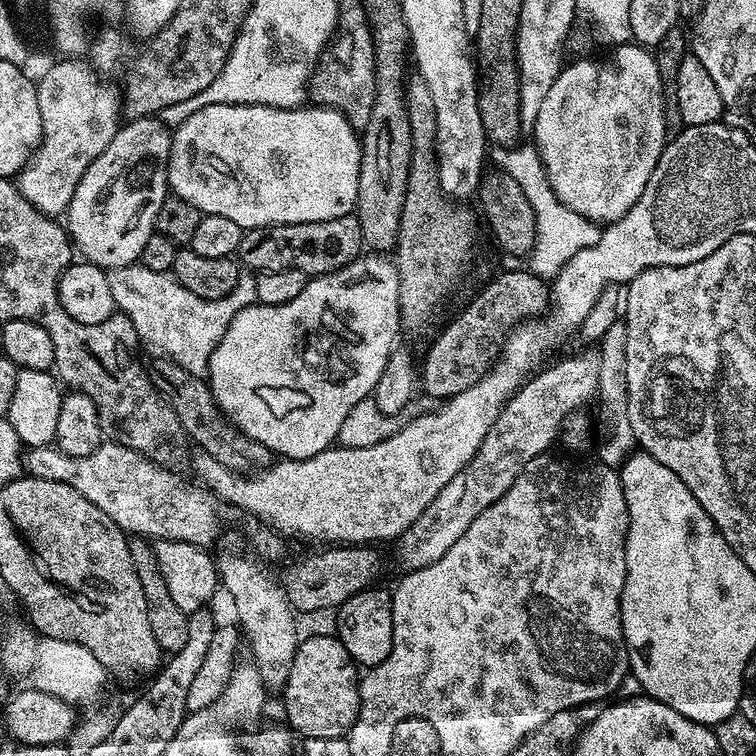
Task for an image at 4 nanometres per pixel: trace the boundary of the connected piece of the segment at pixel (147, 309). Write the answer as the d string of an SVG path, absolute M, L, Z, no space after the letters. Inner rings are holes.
M139 262L107 269L107 273L110 294L117 309L130 318L137 341L156 352L152 354L157 357L178 362L182 370L190 370L190 374L201 378L207 377L210 358L232 319L243 308L257 303L256 276L252 274L241 275L230 294L207 300L198 298L198 294L190 294L190 290L178 283L171 272L146 270Z

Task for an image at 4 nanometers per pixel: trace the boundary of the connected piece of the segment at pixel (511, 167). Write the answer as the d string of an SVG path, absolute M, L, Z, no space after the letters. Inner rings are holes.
M535 150L529 152L512 152L508 156L506 171L518 186L522 186L522 194L534 208L534 246L527 257L527 267L533 274L541 278L555 278L563 264L568 262L578 250L586 250L596 244L598 225L595 220L587 220L582 214L570 210L554 194L544 169L540 153Z

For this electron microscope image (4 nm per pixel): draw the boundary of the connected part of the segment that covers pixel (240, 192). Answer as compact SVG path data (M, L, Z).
M211 104L177 124L168 159L168 186L171 195L190 202L203 215L222 214L245 230L353 215L362 140L352 121L336 109Z

